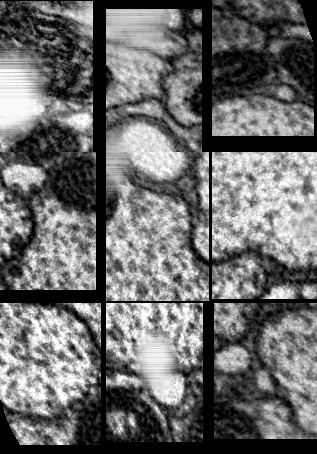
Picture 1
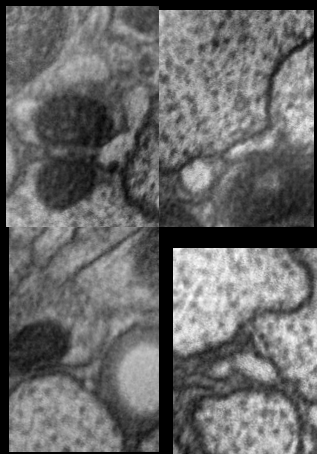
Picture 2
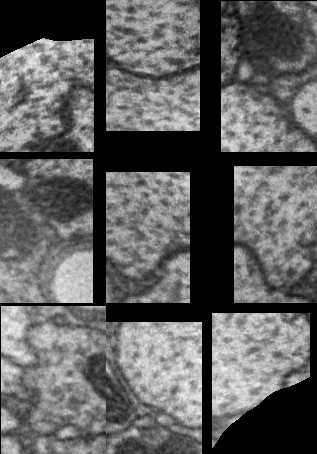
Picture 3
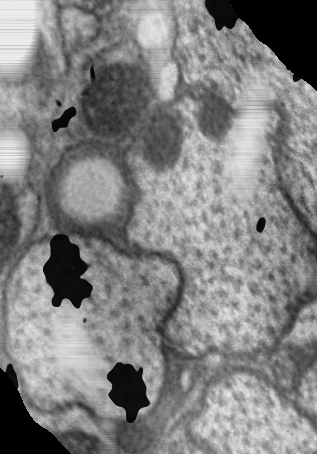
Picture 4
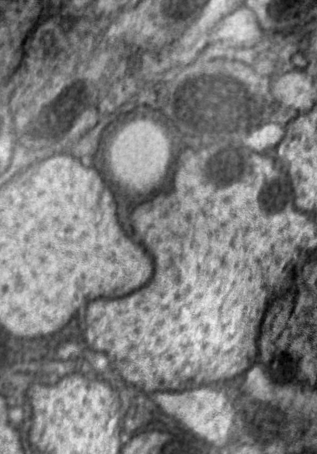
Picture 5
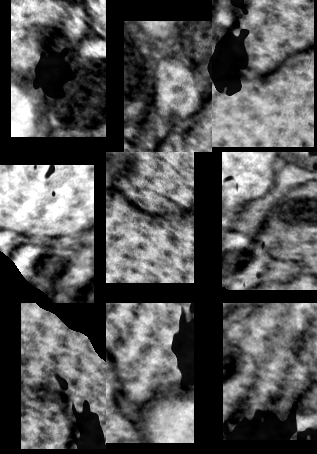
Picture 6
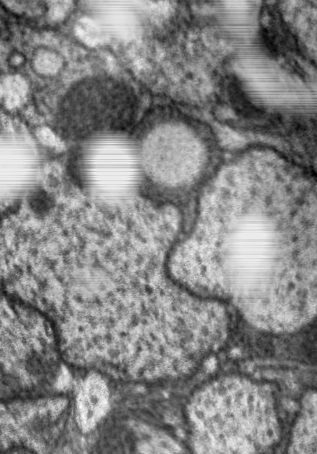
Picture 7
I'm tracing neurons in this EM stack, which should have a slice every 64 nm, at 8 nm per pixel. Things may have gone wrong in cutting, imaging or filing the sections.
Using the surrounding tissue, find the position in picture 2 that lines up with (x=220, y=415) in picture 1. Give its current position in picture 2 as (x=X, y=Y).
(x=171, y=216)

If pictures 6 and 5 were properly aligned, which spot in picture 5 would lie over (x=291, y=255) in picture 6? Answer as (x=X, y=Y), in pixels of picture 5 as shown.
(x=23, y=90)

